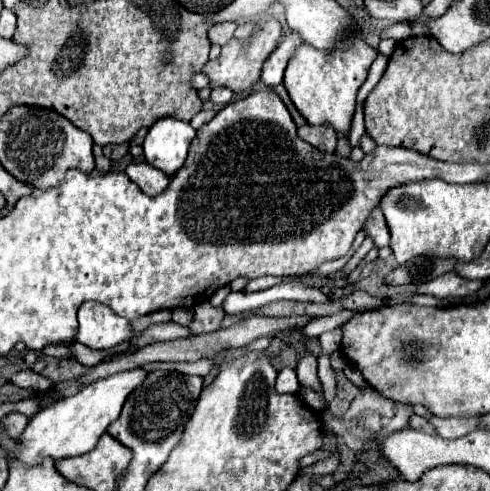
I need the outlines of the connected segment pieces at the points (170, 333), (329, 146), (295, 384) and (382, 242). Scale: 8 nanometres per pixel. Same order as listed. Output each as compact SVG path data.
M173 321L163 322L147 328L141 336L137 336L131 344L131 352L145 346L145 344L151 344L151 342L164 342L174 340L178 338L188 337L191 333L188 327L183 327Z
M323 124L323 126L301 126L297 130L299 138L305 140L307 144L311 144L313 148L321 150L321 152L329 152L333 154L335 152L335 146L337 146L337 134L335 130L329 126L329 124Z
M283 368L283 370L279 372L279 376L277 376L275 390L277 390L279 394L297 394L297 390L299 390L299 380L297 380L295 370Z
M379 206L371 212L369 220L365 222L365 234L369 234L375 242L375 246L383 248L383 246L389 246L389 228L387 228L387 222L385 222L385 216L383 212L379 210Z

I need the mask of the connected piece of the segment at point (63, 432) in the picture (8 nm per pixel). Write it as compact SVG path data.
M139 368L107 376L91 382L75 396L57 400L51 406L37 412L17 440L19 462L23 462L25 466L37 466L47 456L61 460L61 458L81 456L91 452L97 446L101 434L107 430L107 426L119 418L123 402L129 396L129 392L135 386L139 386L139 382L143 382L145 376L147 372Z

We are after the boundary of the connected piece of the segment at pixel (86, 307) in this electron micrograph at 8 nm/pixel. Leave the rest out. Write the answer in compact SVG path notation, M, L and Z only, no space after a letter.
M83 302L77 312L79 328L75 342L81 342L93 350L107 350L131 336L131 324L119 318L111 308L99 302Z

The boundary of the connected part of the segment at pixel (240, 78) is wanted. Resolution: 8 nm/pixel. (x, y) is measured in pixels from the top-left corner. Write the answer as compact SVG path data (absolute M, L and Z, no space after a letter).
M267 20L265 26L251 36L251 40L231 40L227 46L223 46L219 60L209 60L207 66L203 68L203 74L207 74L211 78L211 88L219 88L219 86L227 86L233 92L243 92L249 90L261 74L261 66L267 60L267 56L275 50L275 46L279 44L281 38L281 24L277 20Z

